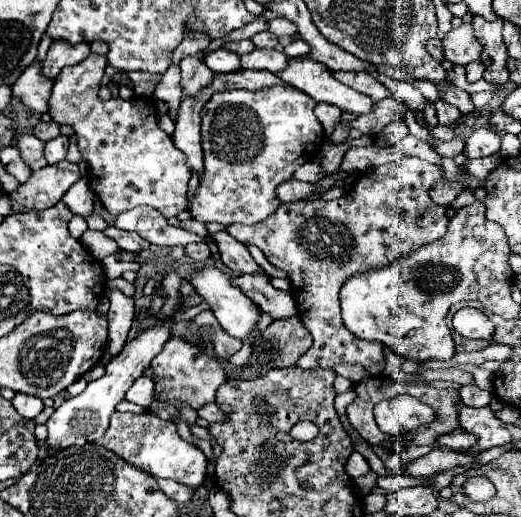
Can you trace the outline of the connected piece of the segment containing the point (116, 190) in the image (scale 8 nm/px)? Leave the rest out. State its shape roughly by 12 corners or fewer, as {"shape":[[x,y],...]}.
{"shape":[[107,56],[55,78],[111,216],[187,210],[191,172],[153,98],[99,100]]}

